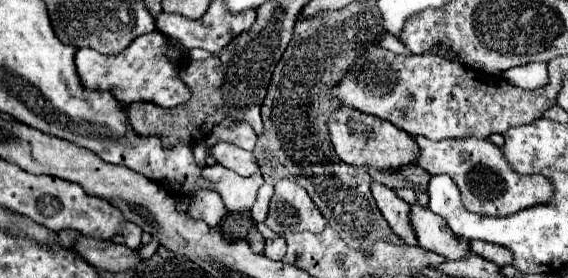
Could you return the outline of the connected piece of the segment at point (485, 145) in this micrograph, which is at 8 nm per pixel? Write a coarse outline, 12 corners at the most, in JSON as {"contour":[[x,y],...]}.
{"contour":[[416,137],[418,165],[448,173],[468,211],[512,215],[552,197],[488,139]]}

